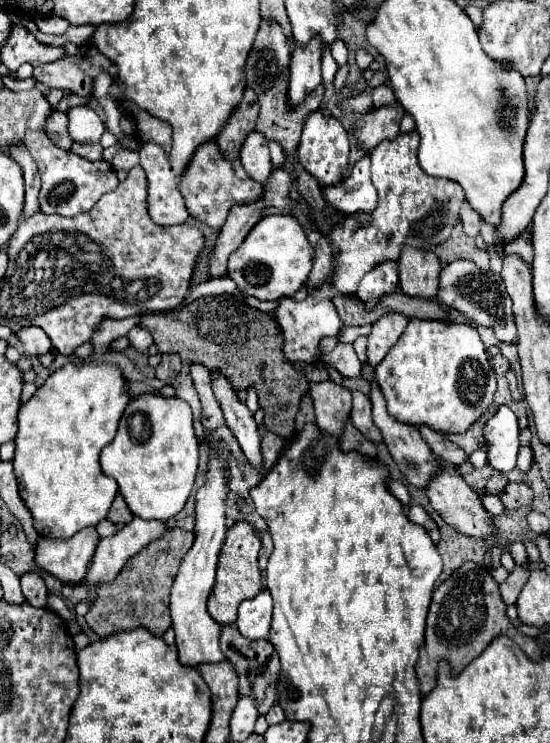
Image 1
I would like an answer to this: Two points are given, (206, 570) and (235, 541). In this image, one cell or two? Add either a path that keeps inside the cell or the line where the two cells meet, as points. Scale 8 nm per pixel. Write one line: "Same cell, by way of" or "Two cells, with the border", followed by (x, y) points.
Two cells, with the border (222, 626), (216, 623), (210, 613), (208, 613), (207, 602), (215, 583), (220, 549), (224, 544), (229, 525)

